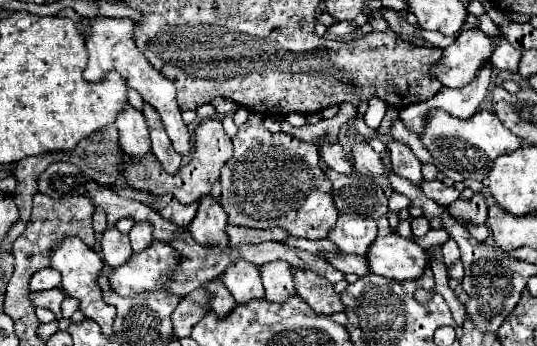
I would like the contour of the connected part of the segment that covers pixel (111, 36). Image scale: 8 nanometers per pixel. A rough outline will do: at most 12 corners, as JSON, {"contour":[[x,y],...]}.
{"contour":[[81,18],[83,76],[117,70],[185,156],[191,138],[175,84],[137,50],[129,18]]}

